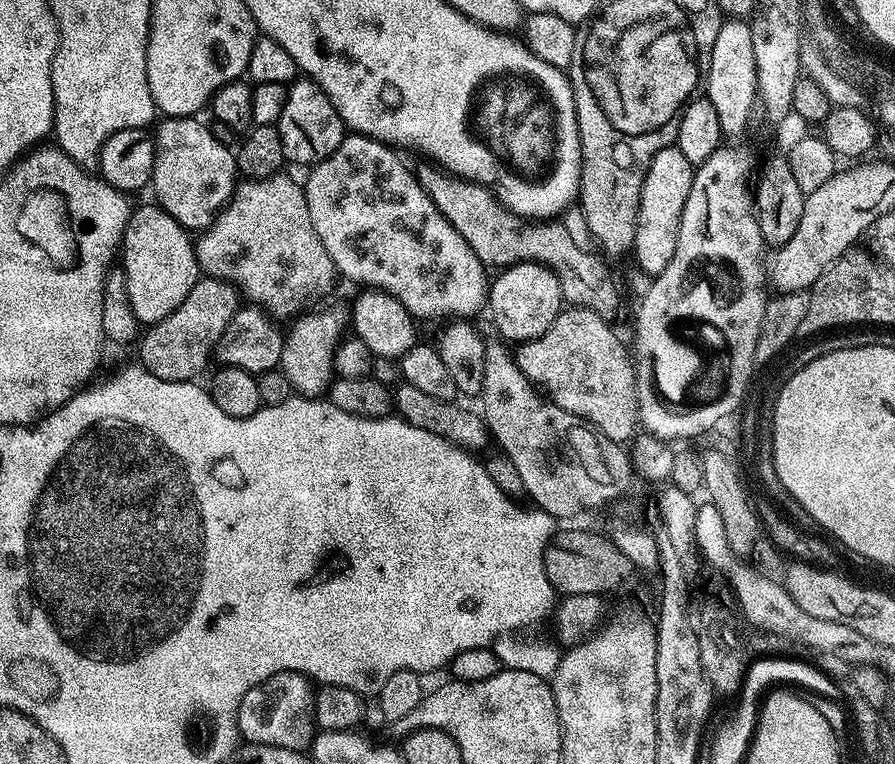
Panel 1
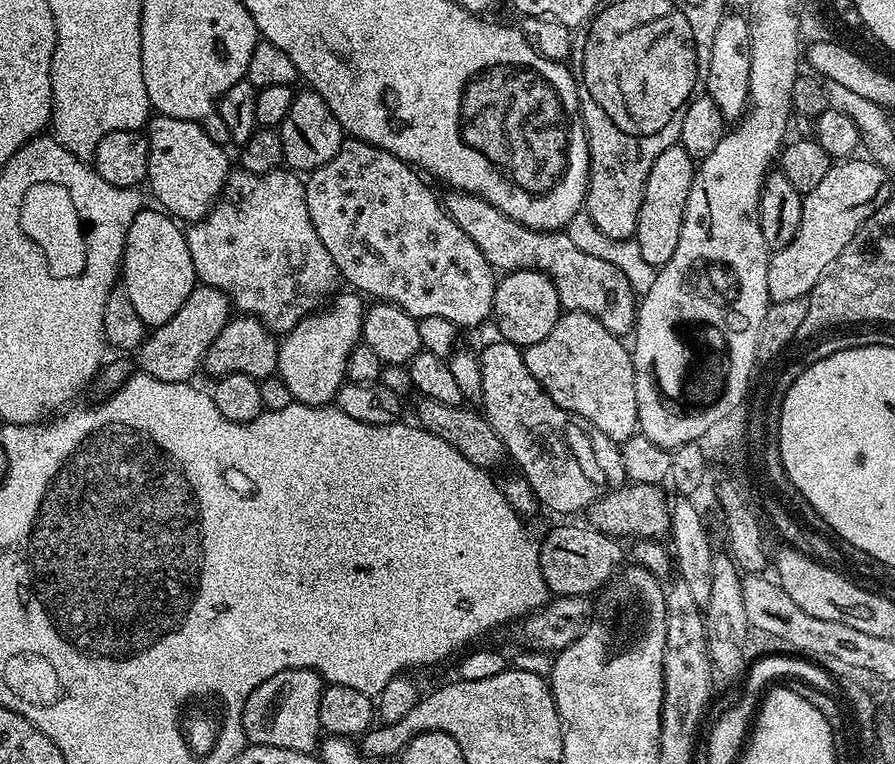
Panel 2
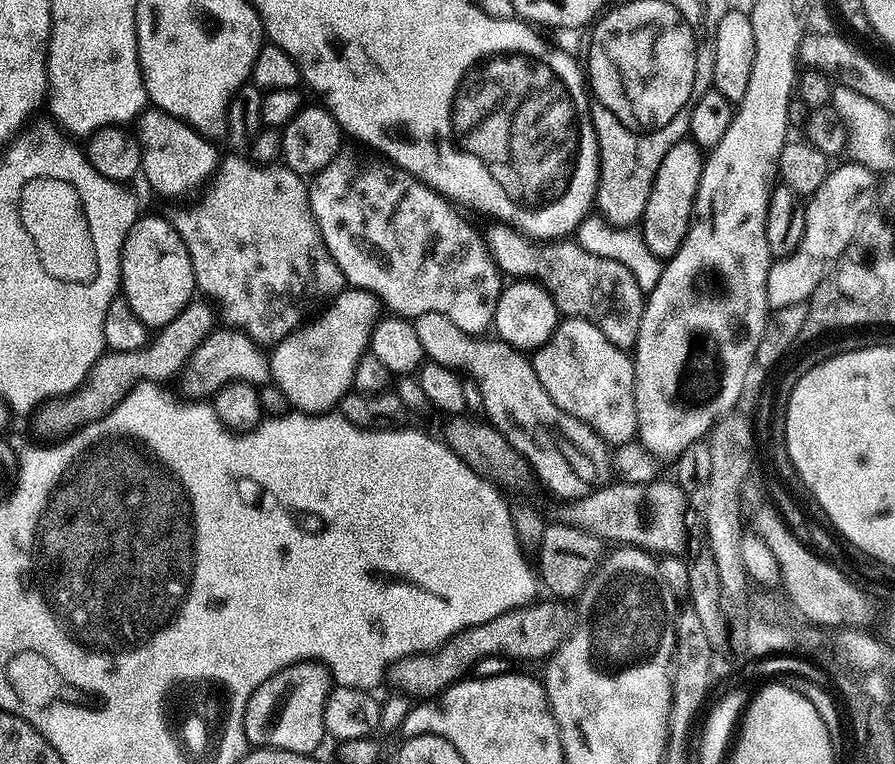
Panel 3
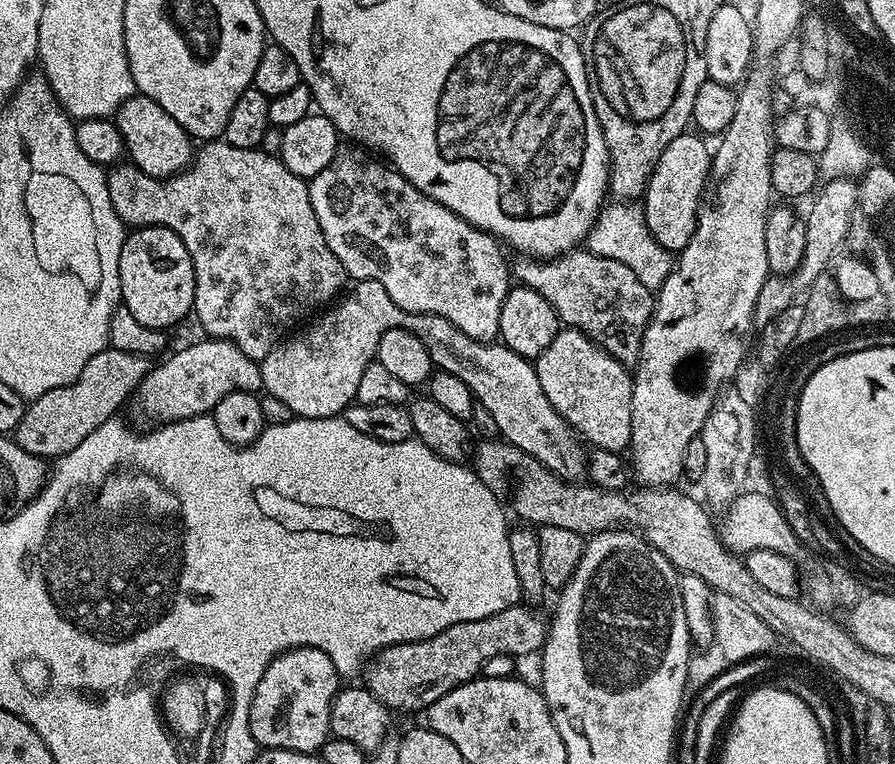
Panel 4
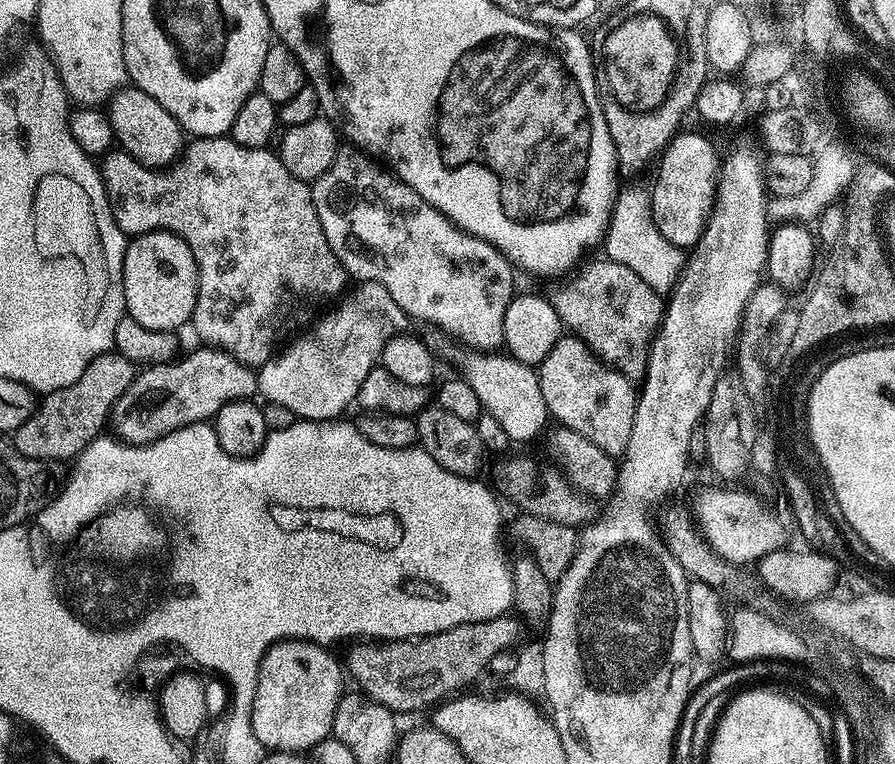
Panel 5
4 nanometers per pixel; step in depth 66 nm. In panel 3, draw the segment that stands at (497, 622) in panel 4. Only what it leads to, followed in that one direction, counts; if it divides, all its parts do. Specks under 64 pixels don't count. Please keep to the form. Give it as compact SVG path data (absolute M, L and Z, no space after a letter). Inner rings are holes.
M547 598L541 604L526 602L520 608L506 610L506 614L498 614L478 626L463 628L458 634L447 637L444 643L434 652L419 652L416 656L404 656L397 660L386 673L387 683L393 684L397 693L408 698L435 698L445 692L451 684L457 680L463 680L475 669L476 664L487 656L506 656L509 661L516 660L540 660L547 661L548 657L555 652L560 643L568 637L574 623L573 613L569 605L564 602L557 602L555 599Z

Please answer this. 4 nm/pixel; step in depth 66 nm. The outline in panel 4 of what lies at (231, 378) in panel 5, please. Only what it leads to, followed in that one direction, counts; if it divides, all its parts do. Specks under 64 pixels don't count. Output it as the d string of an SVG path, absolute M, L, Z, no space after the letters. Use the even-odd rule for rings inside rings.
M203 339L178 349L169 360L161 359L157 368L156 365L149 367L143 382L136 387L136 408L156 420L152 422L204 418L218 406L218 402L222 402L222 398L226 398L226 394L259 393L263 389L257 361L246 358L246 354L228 340Z

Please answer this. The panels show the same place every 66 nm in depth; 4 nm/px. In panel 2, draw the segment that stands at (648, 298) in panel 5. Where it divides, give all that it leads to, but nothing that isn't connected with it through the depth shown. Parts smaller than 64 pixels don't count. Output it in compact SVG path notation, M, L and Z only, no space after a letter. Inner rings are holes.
M455 190L449 191L447 194L449 196L443 197L442 203L450 214L450 218L454 218L454 222L458 222L458 226L462 226L462 230L466 230L466 234L470 234L474 246L478 246L478 250L482 250L486 262L493 270L500 271L501 268L501 273L504 274L520 272L524 268L542 272L558 290L560 307L564 312L590 314L594 318L598 318L598 322L602 322L602 326L606 326L606 330L610 330L610 334L621 338L627 337L627 332L629 335L635 329L638 296L633 292L630 282L622 274L622 270L618 270L602 258L594 258L594 254L586 254L582 250L578 250L578 246L574 246L574 242L570 242L567 231L528 228L514 218L502 214L502 210L498 210L490 202L483 200L481 196L472 196L468 192Z

